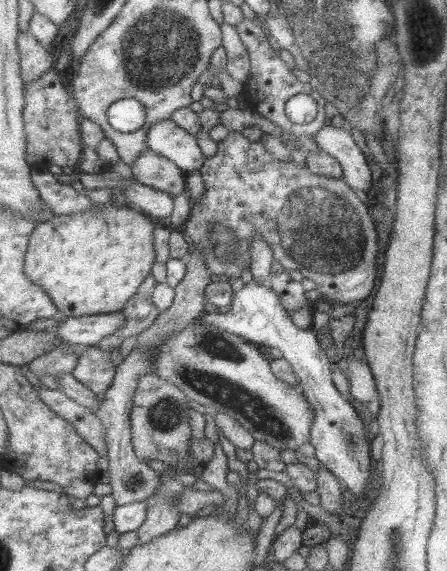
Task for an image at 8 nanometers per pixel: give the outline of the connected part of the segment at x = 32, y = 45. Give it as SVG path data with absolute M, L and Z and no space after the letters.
M19 30L17 37L19 50L19 71L23 83L34 82L50 69L52 57L44 47L38 45L38 40L28 31Z

